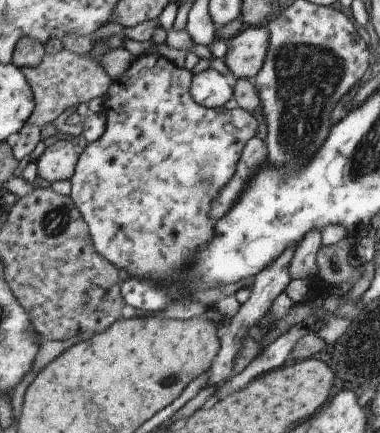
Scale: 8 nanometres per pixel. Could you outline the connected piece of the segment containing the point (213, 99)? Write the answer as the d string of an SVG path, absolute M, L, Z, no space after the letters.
M209 67L192 75L190 97L201 106L221 108L232 96L232 85L223 74Z

